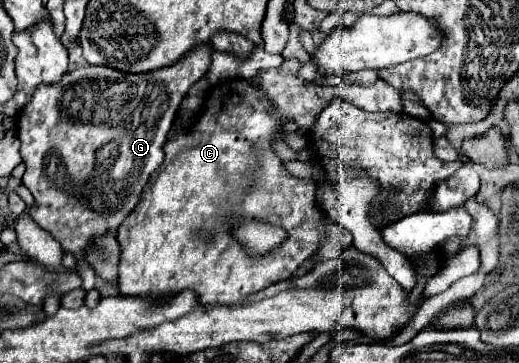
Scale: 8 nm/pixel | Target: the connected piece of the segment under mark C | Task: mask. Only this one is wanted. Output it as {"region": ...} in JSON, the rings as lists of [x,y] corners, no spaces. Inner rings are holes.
{"region":[[[287,58],[279,68],[261,70],[255,80],[235,78],[225,86],[213,88],[201,116],[195,118],[189,130],[167,140],[163,164],[153,172],[143,188],[139,204],[117,230],[117,242],[121,246],[117,284],[121,294],[157,298],[191,288],[203,302],[239,304],[247,294],[287,280],[299,264],[313,256],[327,240],[327,228],[335,224],[335,220],[321,212],[315,200],[315,182],[289,174],[273,150],[273,142],[279,140],[281,134],[289,134],[283,130],[287,120],[297,124],[295,134],[307,136],[323,108],[339,96],[337,86],[319,86],[299,78],[301,64],[299,58]],[[245,220],[279,226],[287,232],[287,238],[267,254],[249,256],[245,246],[233,236],[233,228]],[[203,232],[209,234],[209,240],[201,236]]]}

